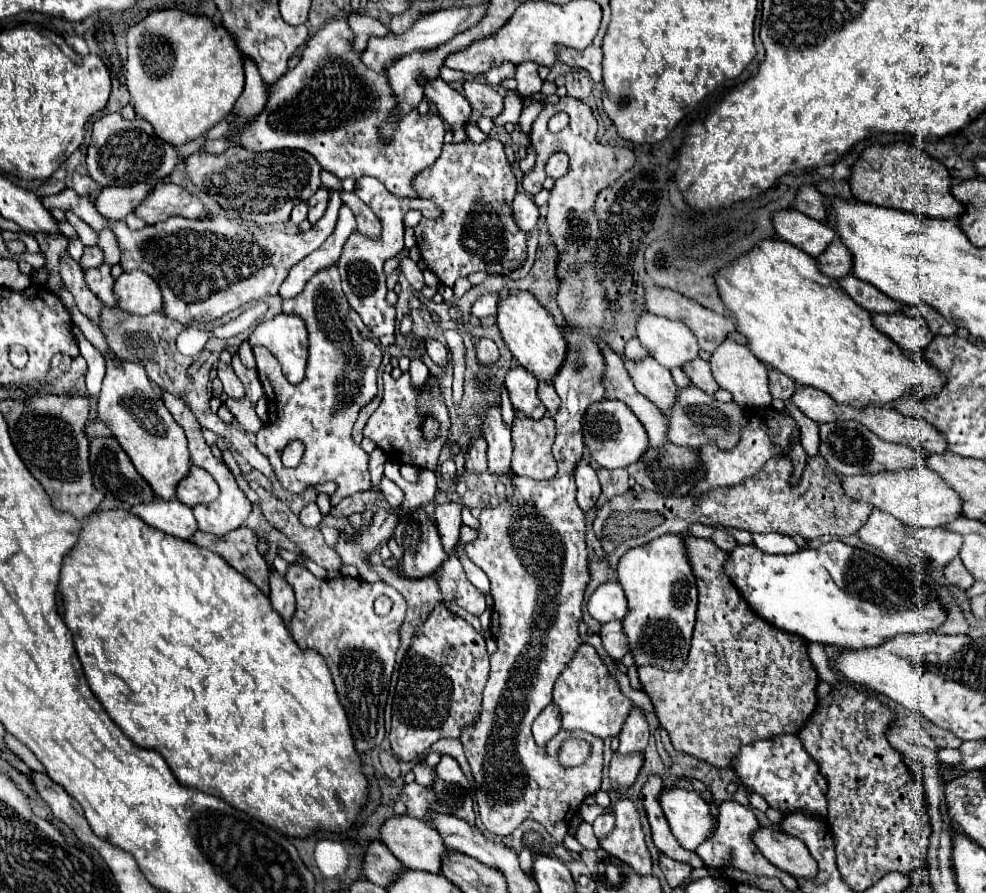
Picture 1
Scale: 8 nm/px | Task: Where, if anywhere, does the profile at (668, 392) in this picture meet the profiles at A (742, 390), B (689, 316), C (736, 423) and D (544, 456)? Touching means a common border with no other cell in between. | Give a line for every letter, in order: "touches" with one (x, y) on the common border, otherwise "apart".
A: apart
B: apart
C: touches (676, 402)
D: apart

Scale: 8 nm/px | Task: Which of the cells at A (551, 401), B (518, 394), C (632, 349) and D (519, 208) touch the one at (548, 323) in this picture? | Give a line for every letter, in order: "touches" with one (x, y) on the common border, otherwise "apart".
A: touches (546, 382)
B: touches (528, 371)
C: apart
D: apart

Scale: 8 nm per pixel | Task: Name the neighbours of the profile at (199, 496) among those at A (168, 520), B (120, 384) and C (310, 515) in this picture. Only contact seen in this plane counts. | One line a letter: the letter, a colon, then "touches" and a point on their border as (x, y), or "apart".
A: touches (184, 503)
B: touches (182, 481)
C: apart

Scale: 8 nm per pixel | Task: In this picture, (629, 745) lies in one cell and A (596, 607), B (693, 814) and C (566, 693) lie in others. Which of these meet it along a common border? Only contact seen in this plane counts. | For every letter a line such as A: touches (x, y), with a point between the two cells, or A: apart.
A: apart
B: apart
C: touches (624, 721)

